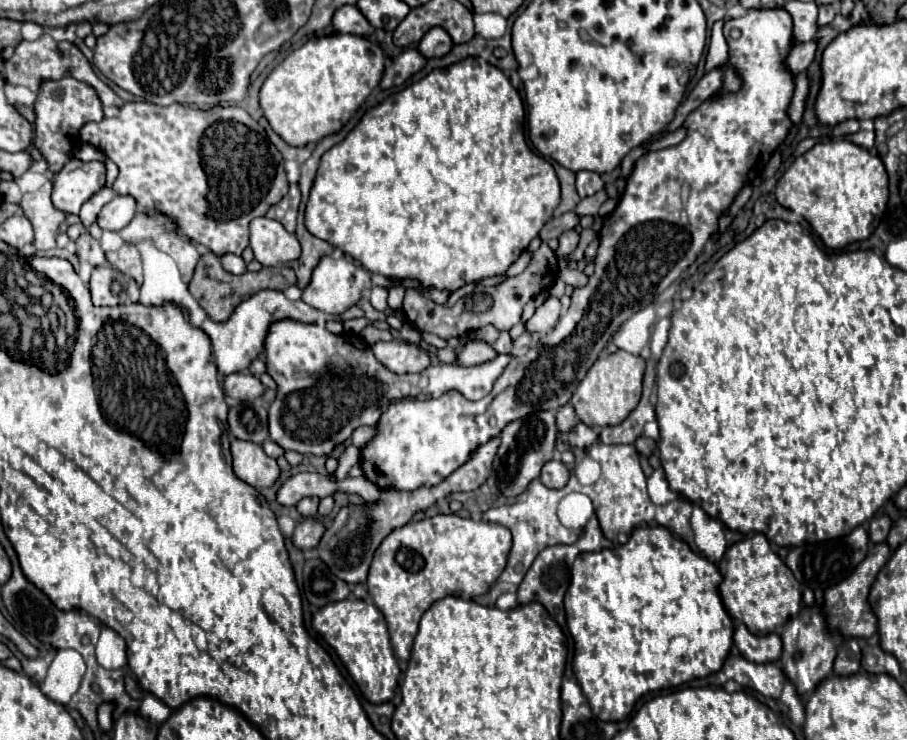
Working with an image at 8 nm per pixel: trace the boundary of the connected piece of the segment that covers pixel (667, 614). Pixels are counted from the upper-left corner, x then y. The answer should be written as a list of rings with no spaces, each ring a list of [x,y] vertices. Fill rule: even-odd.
[[[637,528],[633,530],[633,534],[629,536],[629,540],[621,546],[615,548],[607,548],[601,552],[591,552],[591,554],[581,554],[577,556],[575,564],[573,564],[573,576],[571,576],[571,586],[565,594],[565,612],[567,612],[567,626],[573,640],[575,640],[575,658],[573,658],[573,672],[575,678],[591,706],[591,712],[605,722],[619,722],[625,720],[629,716],[629,712],[633,710],[633,704],[647,692],[653,690],[663,690],[663,688],[671,688],[671,686],[679,686],[683,682],[689,682],[693,678],[705,678],[709,674],[715,674],[717,670],[721,670],[725,658],[729,656],[729,650],[733,646],[733,622],[729,618],[729,614],[723,608],[723,602],[719,598],[717,586],[721,582],[721,572],[719,568],[699,556],[697,552],[693,552],[689,548],[689,544],[677,536],[673,536],[667,528]]]

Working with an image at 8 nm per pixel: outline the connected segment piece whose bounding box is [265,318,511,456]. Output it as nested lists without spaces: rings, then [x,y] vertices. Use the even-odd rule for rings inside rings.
[[[289,318],[273,322],[265,338],[267,354],[267,374],[277,384],[277,396],[269,406],[269,434],[283,450],[295,450],[305,456],[329,456],[337,446],[353,436],[353,432],[367,424],[377,424],[381,414],[389,404],[397,400],[425,400],[439,398],[449,390],[461,392],[467,400],[481,400],[493,388],[493,382],[501,376],[511,356],[499,354],[495,360],[479,366],[457,366],[457,364],[437,364],[429,366],[423,374],[395,374],[387,370],[371,352],[371,346],[365,344],[359,336],[337,336],[327,328],[317,324],[299,324]]]

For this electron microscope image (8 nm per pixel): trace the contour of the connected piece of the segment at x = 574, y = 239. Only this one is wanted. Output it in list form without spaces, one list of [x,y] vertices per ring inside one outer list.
[[[567,230],[565,234],[559,236],[559,248],[557,248],[557,256],[567,256],[571,254],[579,244],[579,234],[575,230]]]

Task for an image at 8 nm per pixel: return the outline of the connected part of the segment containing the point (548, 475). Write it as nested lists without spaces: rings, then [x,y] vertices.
[[[551,460],[543,466],[543,472],[541,472],[541,482],[549,488],[563,488],[569,480],[571,472],[569,468],[561,462],[561,460]]]

